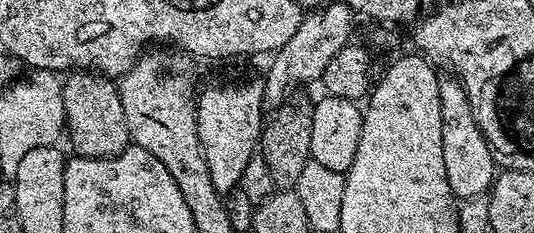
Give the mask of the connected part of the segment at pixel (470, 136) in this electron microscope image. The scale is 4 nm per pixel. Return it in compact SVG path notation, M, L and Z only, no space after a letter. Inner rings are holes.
M445 76L440 83L440 106L442 107L442 159L446 162L446 180L450 182L450 191L458 199L479 197L491 190L492 182L498 176L498 164L493 157L493 150L482 135L478 123L474 119L474 111L470 107L470 99L466 95L464 85L455 76Z

